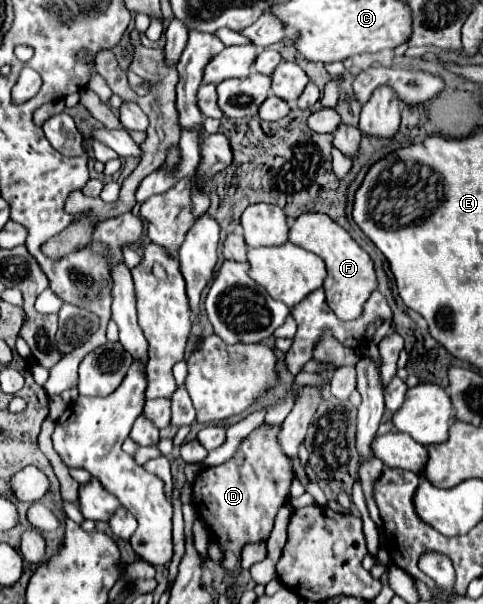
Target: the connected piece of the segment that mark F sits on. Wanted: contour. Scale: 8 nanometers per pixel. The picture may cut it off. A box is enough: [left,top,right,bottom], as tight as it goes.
[290,212,378,320]

